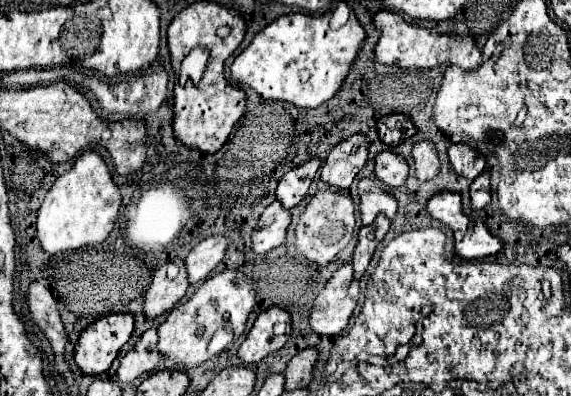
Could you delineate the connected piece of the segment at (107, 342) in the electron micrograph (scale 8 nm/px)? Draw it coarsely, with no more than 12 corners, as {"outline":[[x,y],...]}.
{"outline":[[135,317],[91,323],[75,347],[85,375],[105,373],[133,333]]}

